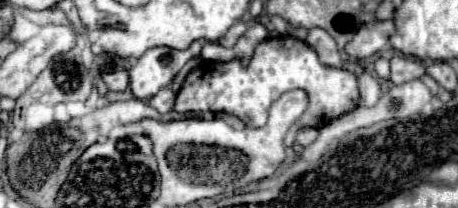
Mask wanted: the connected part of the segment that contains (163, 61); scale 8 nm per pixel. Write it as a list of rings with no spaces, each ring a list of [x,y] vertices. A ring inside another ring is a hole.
[[[196,40],[186,50],[152,48],[138,58],[130,68],[130,88],[140,100],[150,100],[160,88],[168,86],[176,72],[194,56],[198,56],[202,44]]]

